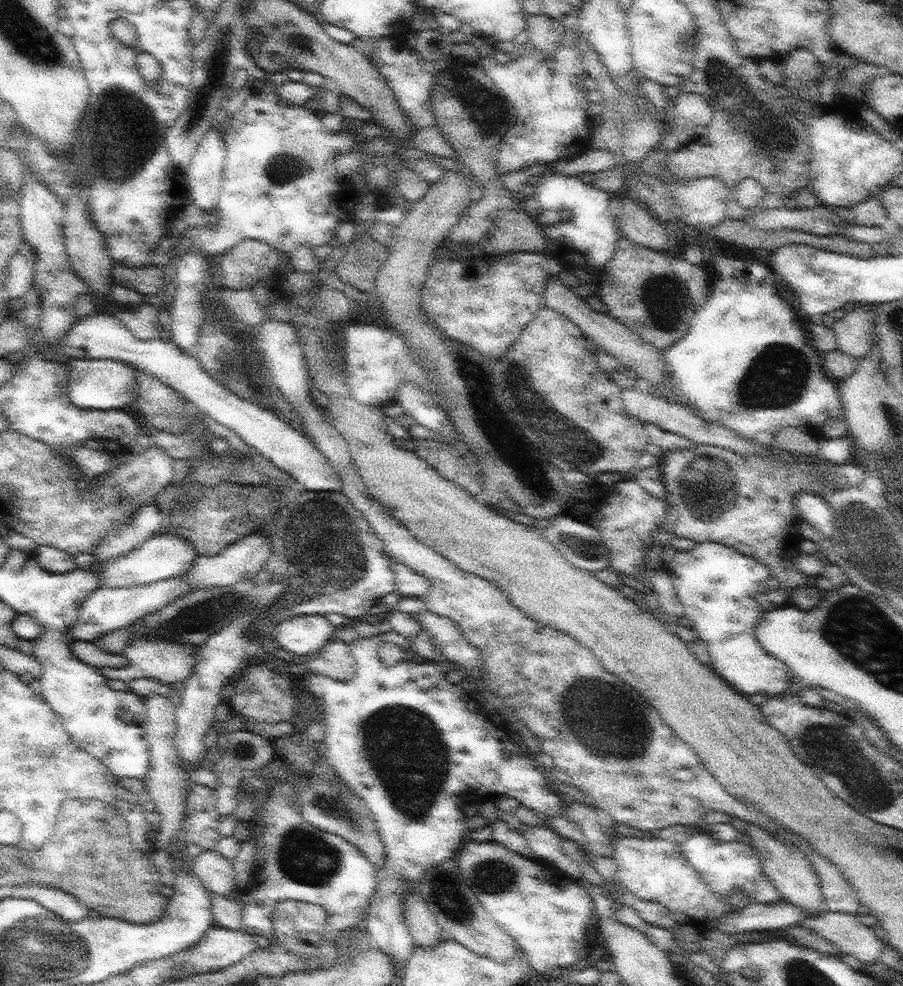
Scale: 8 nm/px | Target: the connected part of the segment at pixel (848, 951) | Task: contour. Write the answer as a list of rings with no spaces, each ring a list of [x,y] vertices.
[[[826,912],[816,919],[805,919],[801,926],[824,936],[842,955],[852,955],[871,965],[879,961],[885,945],[872,928],[862,924],[861,917],[861,914]]]

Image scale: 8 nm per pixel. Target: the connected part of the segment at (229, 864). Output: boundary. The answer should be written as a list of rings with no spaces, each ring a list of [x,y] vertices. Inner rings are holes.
[[[202,851],[194,859],[194,872],[202,880],[206,890],[231,897],[238,893],[234,862],[220,851]]]

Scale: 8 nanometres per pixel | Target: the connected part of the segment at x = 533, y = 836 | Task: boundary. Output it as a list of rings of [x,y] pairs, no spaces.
[[[524,823],[521,834],[527,840],[535,858],[549,860],[571,879],[578,880],[581,877],[579,855],[553,828]]]

